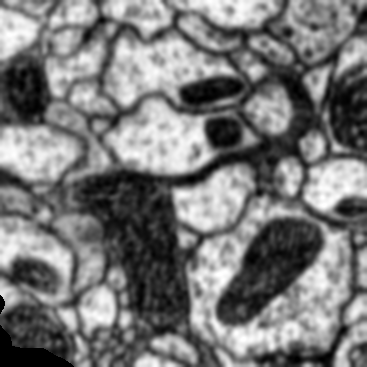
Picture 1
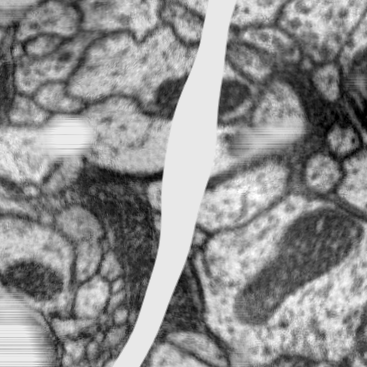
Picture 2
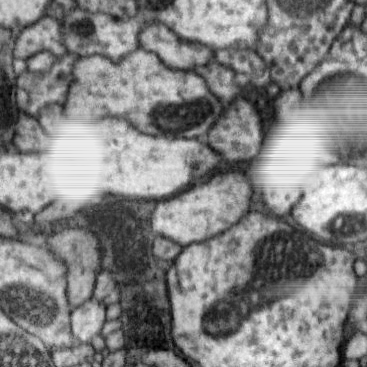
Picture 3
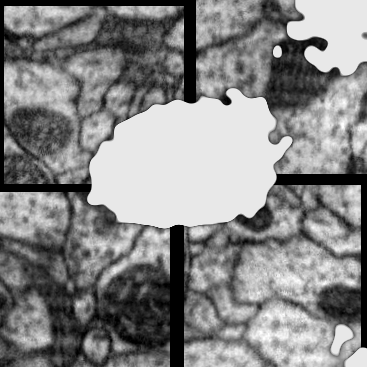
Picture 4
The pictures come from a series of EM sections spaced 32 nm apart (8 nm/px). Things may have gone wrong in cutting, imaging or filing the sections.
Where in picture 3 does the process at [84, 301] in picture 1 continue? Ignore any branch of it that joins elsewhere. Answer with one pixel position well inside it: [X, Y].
[87, 321]

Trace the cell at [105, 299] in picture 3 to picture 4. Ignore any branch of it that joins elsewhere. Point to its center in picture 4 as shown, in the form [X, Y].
[118, 99]

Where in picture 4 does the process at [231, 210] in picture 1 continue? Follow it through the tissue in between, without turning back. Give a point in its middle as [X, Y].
[230, 5]

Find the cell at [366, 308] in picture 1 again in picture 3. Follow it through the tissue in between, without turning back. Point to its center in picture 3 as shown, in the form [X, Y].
[358, 320]

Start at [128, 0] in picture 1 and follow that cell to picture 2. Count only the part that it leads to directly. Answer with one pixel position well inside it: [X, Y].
[113, 11]

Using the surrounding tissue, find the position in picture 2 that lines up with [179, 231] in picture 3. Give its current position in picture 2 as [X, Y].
[209, 217]

